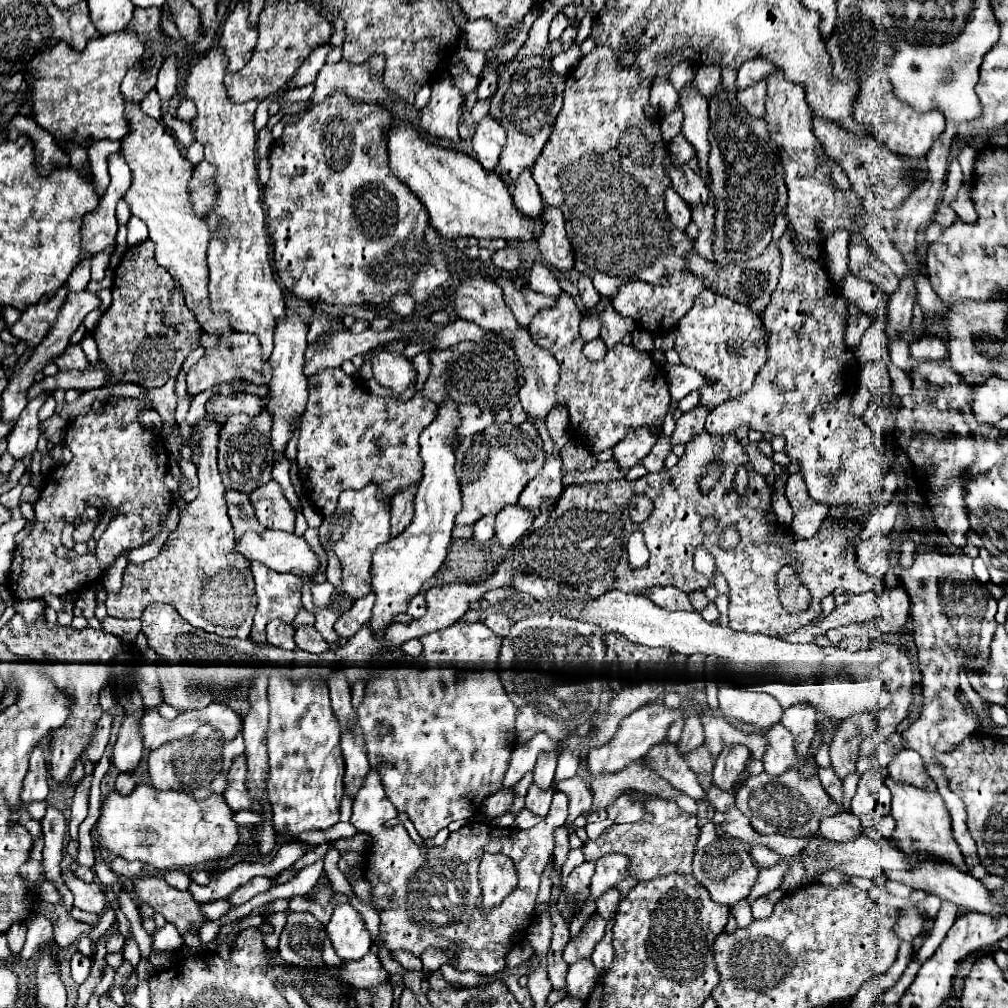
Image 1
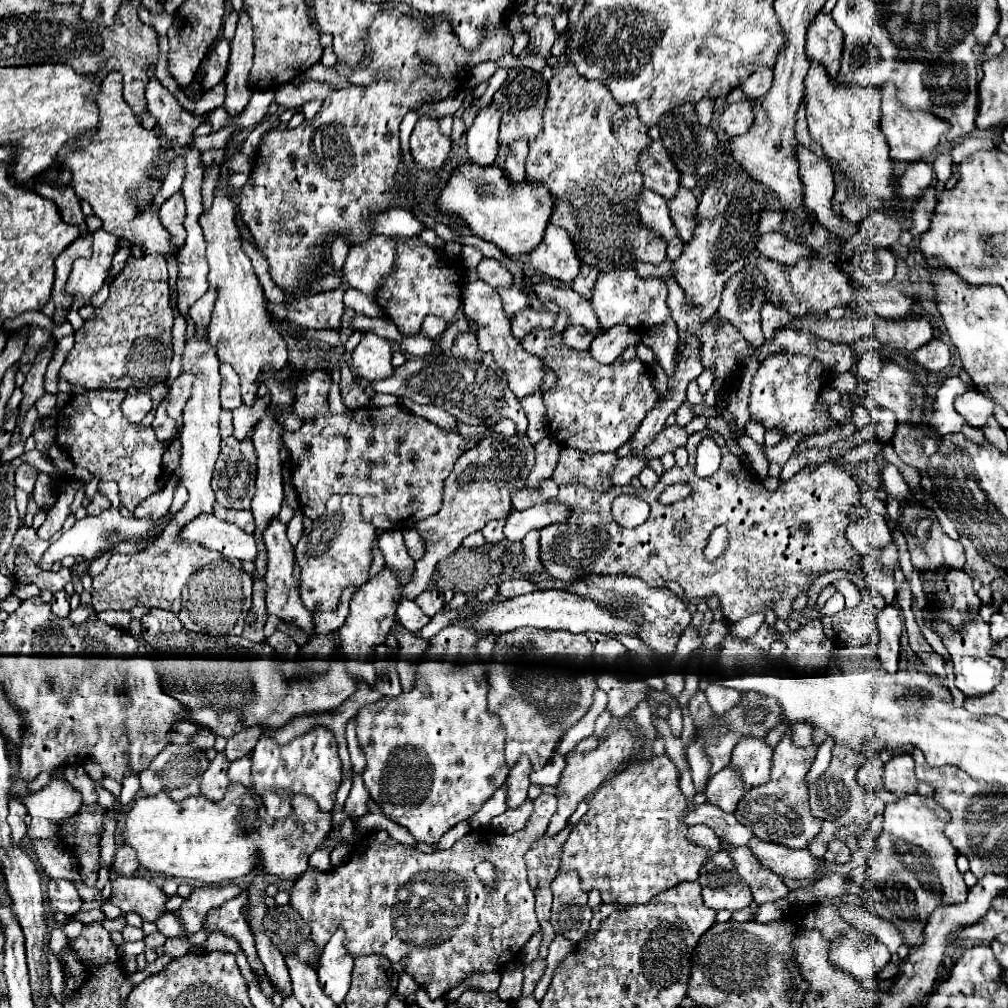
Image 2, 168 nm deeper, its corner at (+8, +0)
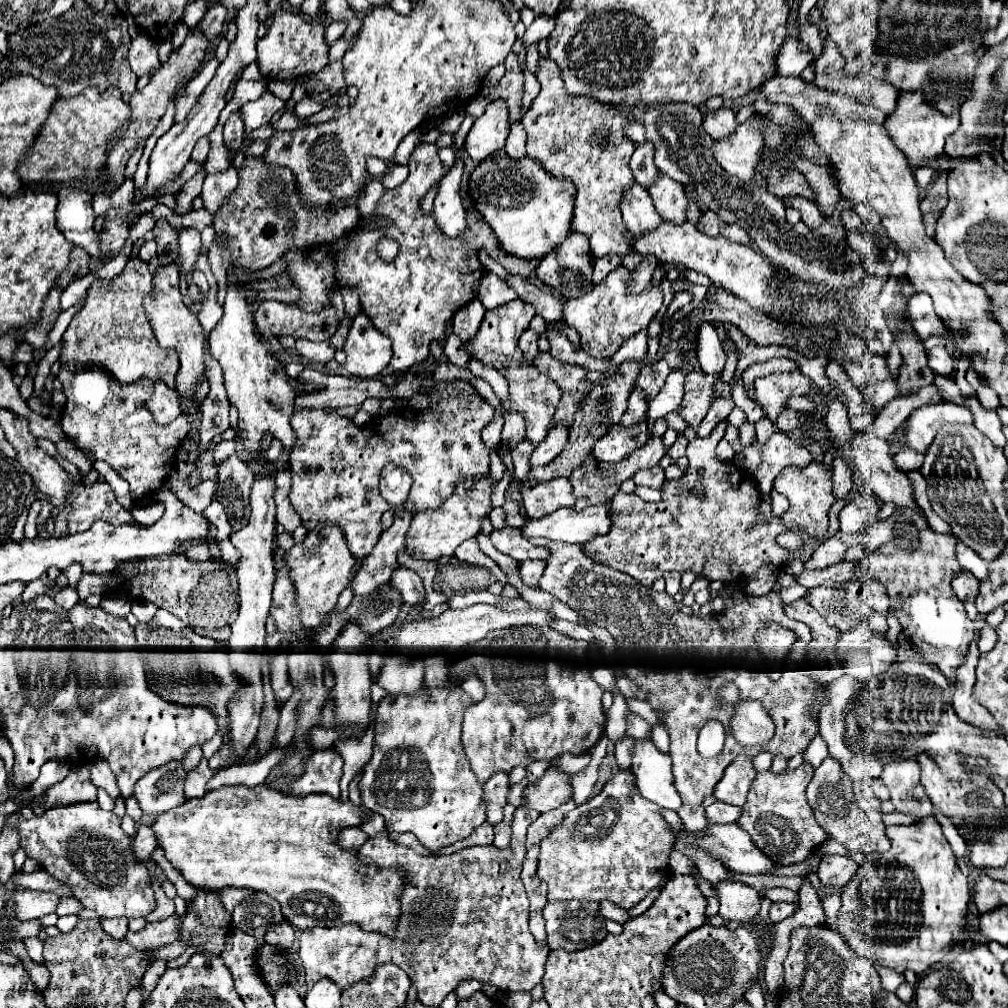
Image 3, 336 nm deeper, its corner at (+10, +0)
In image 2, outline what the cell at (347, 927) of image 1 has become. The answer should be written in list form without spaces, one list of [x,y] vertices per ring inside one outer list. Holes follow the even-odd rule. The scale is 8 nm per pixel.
[[[336,930],[324,948],[320,966],[316,970],[320,988],[336,1004],[342,1004],[344,996],[350,990],[350,974],[352,974],[352,966],[354,966],[354,960],[350,954],[344,952],[342,942],[344,942],[344,930]]]

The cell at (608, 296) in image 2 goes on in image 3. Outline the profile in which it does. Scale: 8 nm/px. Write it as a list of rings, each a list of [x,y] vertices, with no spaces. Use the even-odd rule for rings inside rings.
[[[624,266],[614,268],[600,284],[596,284],[588,294],[580,298],[572,298],[564,304],[564,322],[578,330],[582,342],[586,342],[586,350],[594,354],[594,358],[610,358],[624,340],[634,336],[636,332],[648,328],[650,320],[662,308],[664,294],[660,284],[648,284],[638,294],[628,294],[626,288],[632,284],[630,270]]]

